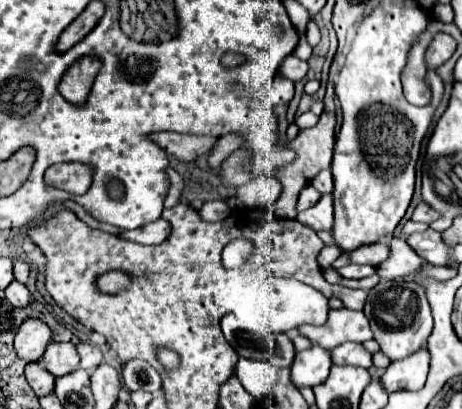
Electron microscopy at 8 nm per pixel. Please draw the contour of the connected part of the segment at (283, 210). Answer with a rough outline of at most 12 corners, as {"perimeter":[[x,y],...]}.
{"perimeter":[[334,86],[314,128],[300,130],[290,148],[296,158],[274,176],[282,194],[278,218],[296,218],[300,190],[332,164]]}

